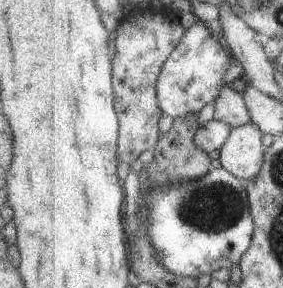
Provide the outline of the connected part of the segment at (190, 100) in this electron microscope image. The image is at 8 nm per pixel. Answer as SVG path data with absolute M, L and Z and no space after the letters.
M196 21L190 26L182 37L181 44L174 50L172 56L166 61L161 71L161 76L158 78L157 95L162 104L163 112L172 118L178 118L188 114L198 114L210 102L215 102L221 94L225 84L222 81L224 73L234 64L234 57L228 50L225 43L214 41L212 32L204 22Z

